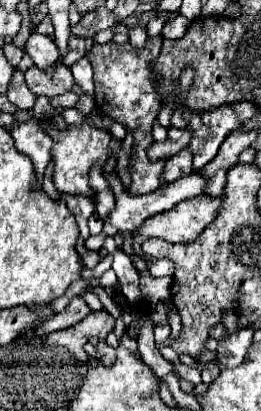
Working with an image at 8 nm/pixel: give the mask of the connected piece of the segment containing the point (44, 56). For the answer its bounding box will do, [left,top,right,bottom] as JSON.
[24,33,60,69]

